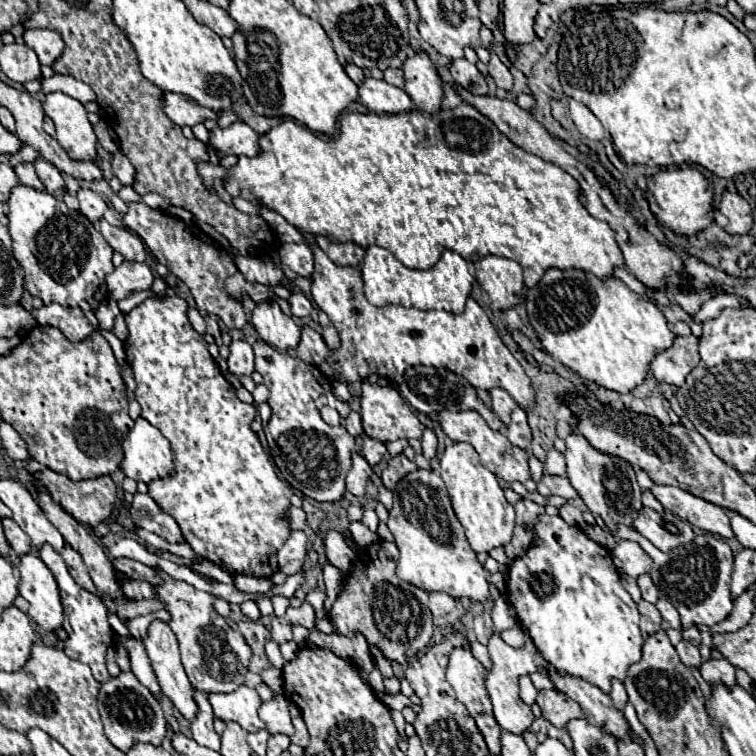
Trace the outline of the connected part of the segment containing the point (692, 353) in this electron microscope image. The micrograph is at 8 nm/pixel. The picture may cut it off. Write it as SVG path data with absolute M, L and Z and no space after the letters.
M678 336L672 344L672 348L660 352L652 364L650 372L666 384L682 386L686 376L692 372L692 368L700 362L698 354L698 338L696 336Z

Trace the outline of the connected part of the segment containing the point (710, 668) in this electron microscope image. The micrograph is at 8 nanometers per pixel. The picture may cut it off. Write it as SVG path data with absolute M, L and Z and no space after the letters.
M710 658L710 660L702 662L702 666L700 666L700 674L710 686L714 686L714 682L726 682L728 686L734 686L736 684L736 674L734 672L736 670L728 660Z

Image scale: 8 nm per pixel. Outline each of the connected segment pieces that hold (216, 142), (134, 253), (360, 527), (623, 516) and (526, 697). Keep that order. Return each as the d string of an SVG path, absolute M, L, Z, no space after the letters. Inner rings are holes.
M234 122L226 130L218 126L210 132L210 148L220 148L234 156L258 156L262 154L260 136L244 122Z
M104 218L100 220L100 232L106 238L106 242L120 252L125 260L129 262L142 263L142 254L146 254L144 242L140 240L138 234L126 230L126 228L118 228L118 226L110 226Z
M352 522L348 530L350 530L350 534L358 546L368 546L370 542L378 540L378 536L374 532L370 532L362 522Z
M570 434L566 438L566 468L568 468L568 480L584 500L590 512L598 512L606 526L612 530L616 524L632 526L634 514L642 508L642 494L640 486L636 482L636 472L630 462L604 454L596 450L582 434Z
M522 676L522 678L520 678L520 698L522 698L528 706L532 706L532 704L536 702L536 696L538 696L538 690L536 690L534 684L530 682L530 678L528 678L528 676Z

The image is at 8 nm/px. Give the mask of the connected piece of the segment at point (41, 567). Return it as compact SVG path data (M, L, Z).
M36 554L20 556L20 596L28 600L28 616L42 630L56 630L62 626L62 604L58 594L58 584L46 568L46 564Z

